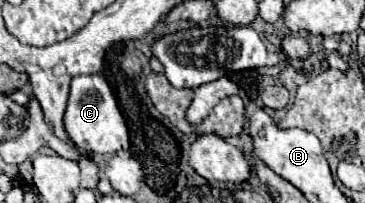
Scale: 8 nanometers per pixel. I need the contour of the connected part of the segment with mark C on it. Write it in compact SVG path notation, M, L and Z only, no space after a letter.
M101 75L75 77L71 81L71 93L69 93L69 103L67 103L63 123L69 139L81 151L105 155L105 153L117 153L121 149L129 149L129 131L125 119L117 107L111 87Z

